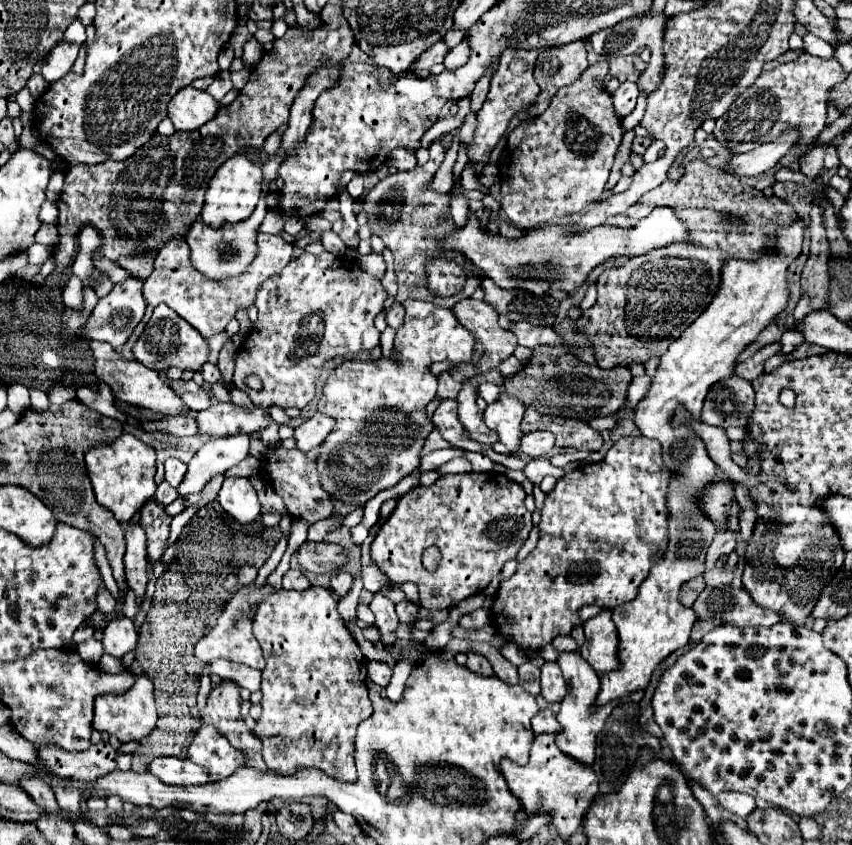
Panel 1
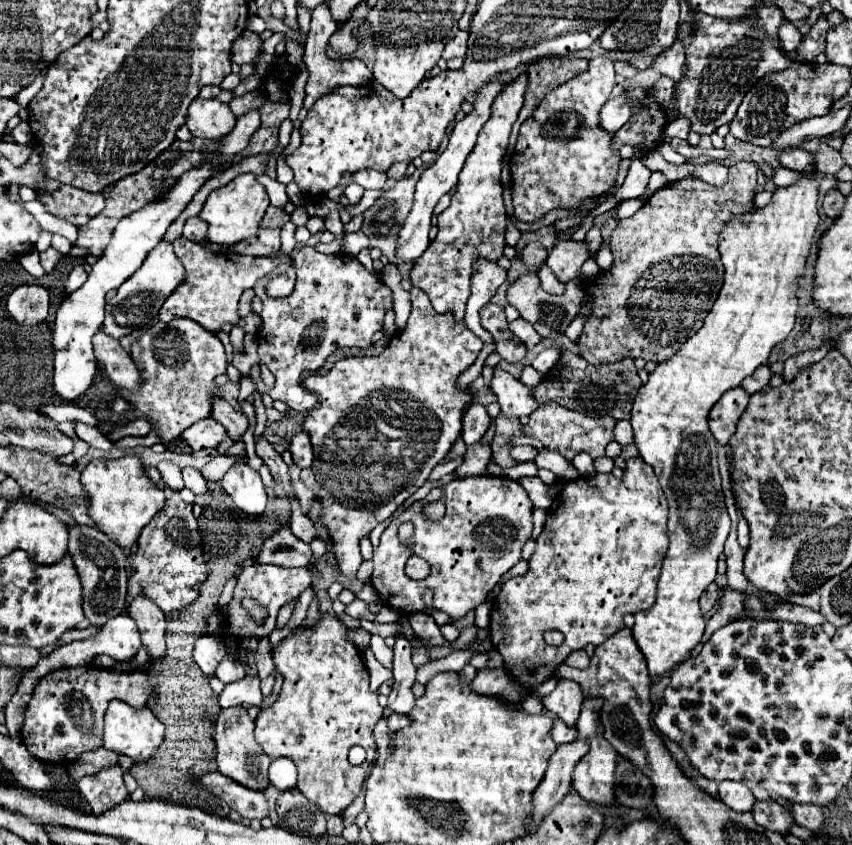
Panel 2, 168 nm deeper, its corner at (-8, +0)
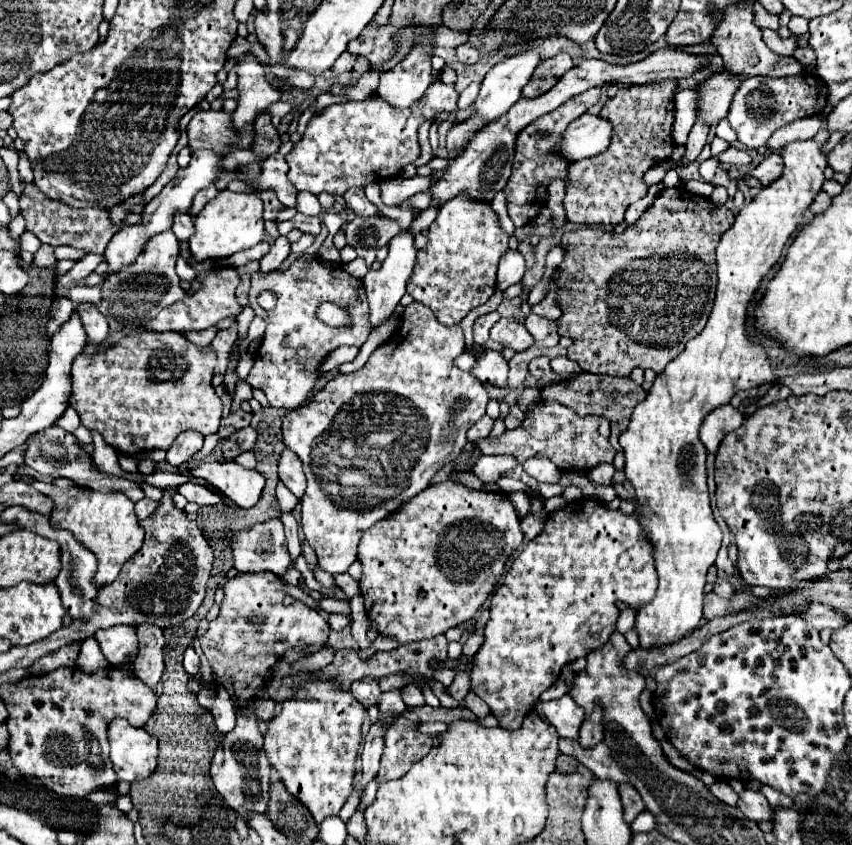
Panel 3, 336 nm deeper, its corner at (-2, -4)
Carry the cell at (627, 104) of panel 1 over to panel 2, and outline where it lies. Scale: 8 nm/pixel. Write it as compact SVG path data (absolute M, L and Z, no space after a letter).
M622 93L606 101L604 107L600 109L600 129L614 135L630 117L632 117L632 103L628 103L628 97Z

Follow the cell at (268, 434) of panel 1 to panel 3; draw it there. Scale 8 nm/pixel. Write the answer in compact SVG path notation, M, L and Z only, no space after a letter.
M238 379L235 385L235 397L231 404L231 413L240 409L241 401L249 401L253 397L253 388L246 382L246 380Z

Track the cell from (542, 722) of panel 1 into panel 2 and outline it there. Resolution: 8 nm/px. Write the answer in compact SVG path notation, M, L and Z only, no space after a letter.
M560 719L554 721L554 727L552 727L550 735L552 735L552 739L554 739L558 745L576 741L576 729L574 729L574 727L568 727L568 725L564 725L564 723L560 723Z

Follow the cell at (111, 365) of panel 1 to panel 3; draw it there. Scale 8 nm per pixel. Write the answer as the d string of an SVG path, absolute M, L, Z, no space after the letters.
M82 305L78 307L78 313L82 317L82 325L88 333L88 339L96 345L96 347L102 347L104 341L108 339L108 321L106 317L98 311L98 307L94 305Z

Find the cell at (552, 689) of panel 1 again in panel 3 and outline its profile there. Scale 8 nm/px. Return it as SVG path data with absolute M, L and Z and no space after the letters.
M564 695L554 701L538 701L536 711L556 727L560 737L572 741L578 739L578 729L584 721L584 711L582 707L578 707L578 703L574 703L570 695Z

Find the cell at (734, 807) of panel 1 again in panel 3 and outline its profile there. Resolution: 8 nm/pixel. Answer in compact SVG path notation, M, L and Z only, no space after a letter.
M716 781L714 785L710 785L710 791L712 791L712 795L714 797L718 797L722 803L726 803L726 805L732 805L732 807L736 807L736 803L738 803L738 793L734 793L734 789L726 783L726 781Z

